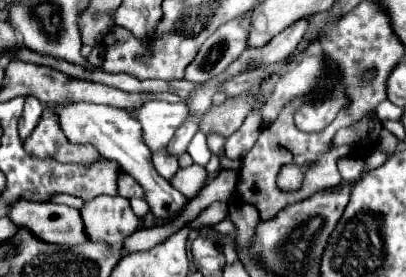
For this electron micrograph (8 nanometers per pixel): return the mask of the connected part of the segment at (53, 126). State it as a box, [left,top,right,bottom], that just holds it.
[23,108,99,164]

